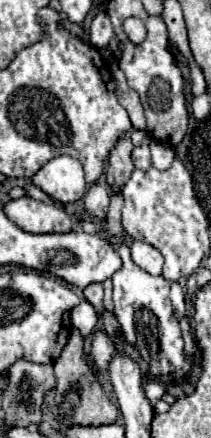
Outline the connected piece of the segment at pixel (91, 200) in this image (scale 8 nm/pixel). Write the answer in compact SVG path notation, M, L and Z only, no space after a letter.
M102 183L92 185L90 191L84 197L84 203L86 203L86 211L102 221L106 217L106 213L108 213L108 203L110 203L108 187L102 185Z

